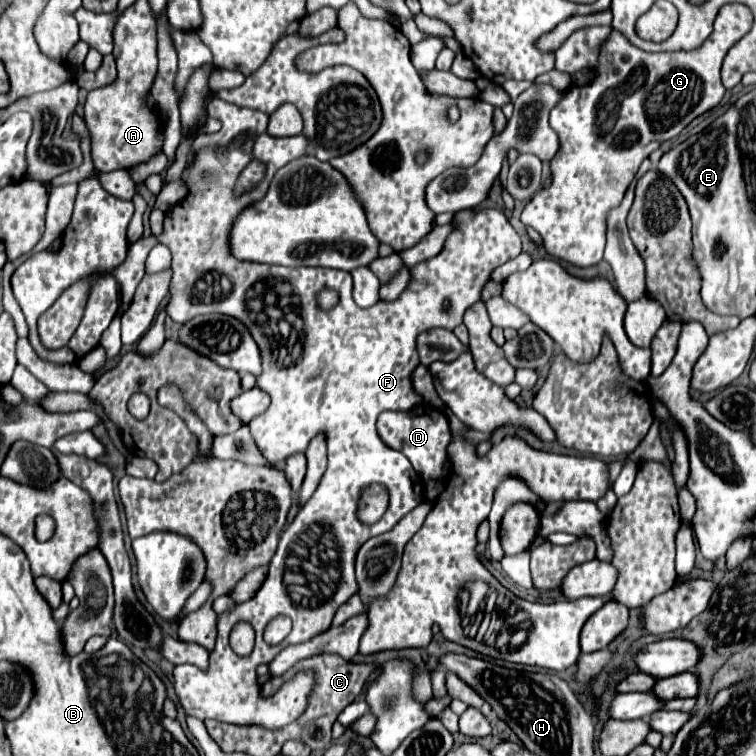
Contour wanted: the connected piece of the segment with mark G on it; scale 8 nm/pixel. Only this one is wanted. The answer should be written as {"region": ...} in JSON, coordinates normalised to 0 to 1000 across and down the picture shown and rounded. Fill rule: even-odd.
{"region":[[[958,7],[947,22],[942,46],[934,52],[929,65],[921,65],[918,70],[854,70],[833,60],[833,54],[828,54],[828,49],[823,49],[817,41],[810,41],[802,60],[796,60],[788,104],[772,115],[757,112],[738,142],[730,144],[728,168],[741,181],[741,202],[735,202],[728,216],[730,242],[725,250],[717,250],[701,266],[696,266],[688,284],[693,298],[706,300],[717,311],[725,337],[762,353],[779,353],[798,343],[804,282],[823,269],[847,216],[857,210],[862,200],[868,200],[878,187],[894,181],[913,160],[944,144],[955,134],[960,123],[952,107],[955,78],[963,65],[992,41],[992,33],[995,17],[987,12],[987,7]]]}

